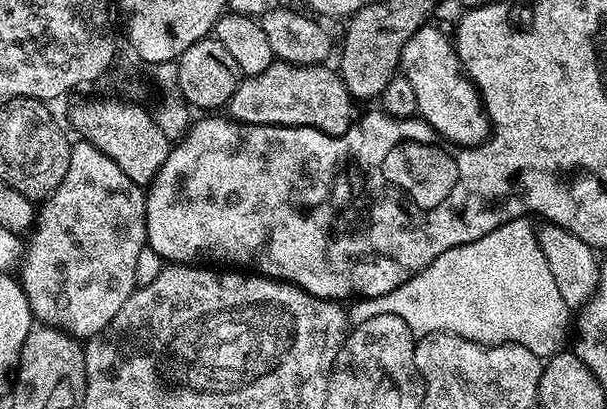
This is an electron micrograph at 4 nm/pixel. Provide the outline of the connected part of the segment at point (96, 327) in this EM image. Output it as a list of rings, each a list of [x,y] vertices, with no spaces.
[[[84,140],[74,141],[72,148],[71,160],[67,164],[67,176],[63,176],[63,184],[59,184],[59,188],[55,188],[55,192],[44,199],[36,211],[35,221],[31,226],[31,233],[28,235],[28,238],[30,237],[29,242],[27,238],[23,246],[23,253],[19,259],[19,270],[21,268],[19,281],[21,283],[21,291],[25,293],[29,301],[29,307],[34,319],[40,325],[53,326],[54,329],[61,330],[65,334],[72,334],[78,340],[88,340],[93,335],[98,334],[103,328],[107,328],[107,324],[111,324],[115,312],[119,312],[119,308],[123,308],[123,304],[127,304],[127,300],[133,295],[134,290],[139,285],[137,265],[141,262],[141,249],[144,251],[147,246],[145,241],[146,191],[142,187],[137,186],[131,180],[131,176],[127,176],[127,172],[123,172],[123,168],[119,168],[119,164],[115,164],[115,160],[103,156],[103,152],[99,152],[99,148],[95,148],[89,142]]]

